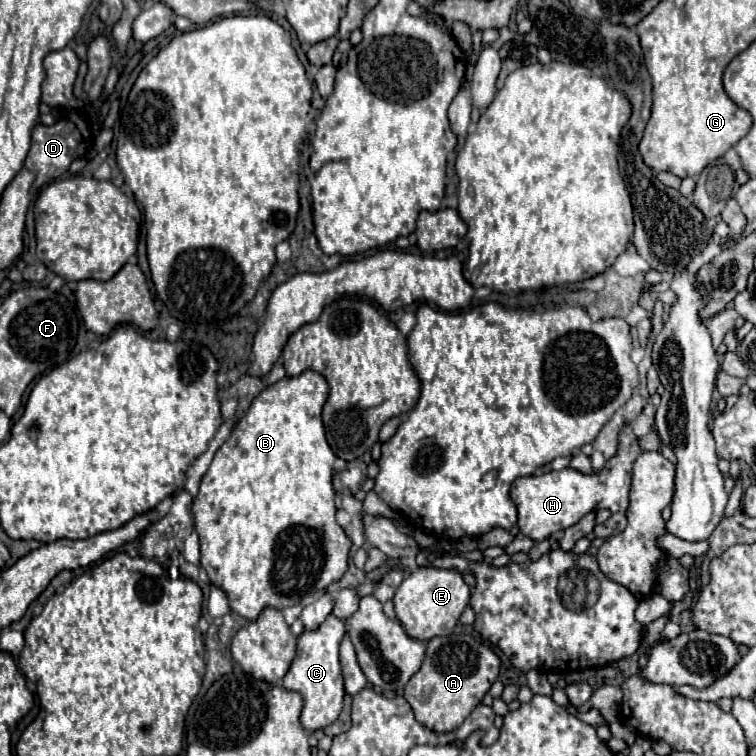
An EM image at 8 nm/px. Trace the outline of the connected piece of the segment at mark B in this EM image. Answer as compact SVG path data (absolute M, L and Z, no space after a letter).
M305 370L299 376L285 376L283 380L267 386L249 406L249 410L239 418L239 422L235 424L231 436L225 440L225 444L215 452L215 458L209 466L209 470L205 472L201 484L199 484L199 494L193 502L193 516L195 516L195 532L199 534L199 542L201 542L201 566L203 570L207 570L207 576L213 584L219 584L229 598L229 606L235 614L247 618L249 622L253 622L259 612L267 606L291 606L291 604L299 604L301 596L307 592L307 598L317 598L325 592L325 588L339 580L345 570L347 570L347 558L349 558L349 548L351 542L345 536L343 528L337 524L335 520L335 490L333 490L333 462L335 462L335 454L331 452L327 438L325 438L325 430L323 430L322 410L325 400L329 394L329 386L327 380L313 370Z

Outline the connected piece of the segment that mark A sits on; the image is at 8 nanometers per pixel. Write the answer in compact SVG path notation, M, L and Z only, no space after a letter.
M451 634L431 638L421 670L407 682L405 700L415 712L415 718L435 732L455 730L471 710L483 700L499 674L499 658L477 636Z

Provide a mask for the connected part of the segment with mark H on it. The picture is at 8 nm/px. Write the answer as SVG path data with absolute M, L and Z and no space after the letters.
M625 426L619 436L619 450L615 458L611 458L605 468L597 474L581 474L573 468L553 470L541 476L525 476L517 478L511 486L511 498L517 504L517 525L519 530L535 540L541 542L551 534L565 530L577 524L585 514L591 510L607 508L611 513L625 513L629 506L629 484L631 484L631 466L641 454L637 438L631 432L631 426Z

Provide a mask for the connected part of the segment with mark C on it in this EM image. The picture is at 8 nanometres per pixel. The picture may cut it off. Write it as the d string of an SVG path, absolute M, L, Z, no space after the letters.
M335 614L327 616L323 624L319 624L315 630L303 630L297 642L297 656L289 672L281 680L283 688L295 690L303 696L305 706L301 712L301 724L311 732L323 730L325 726L335 722L343 706L345 688L343 688L341 664L339 664L339 642L343 634L345 634L345 622L339 620Z

